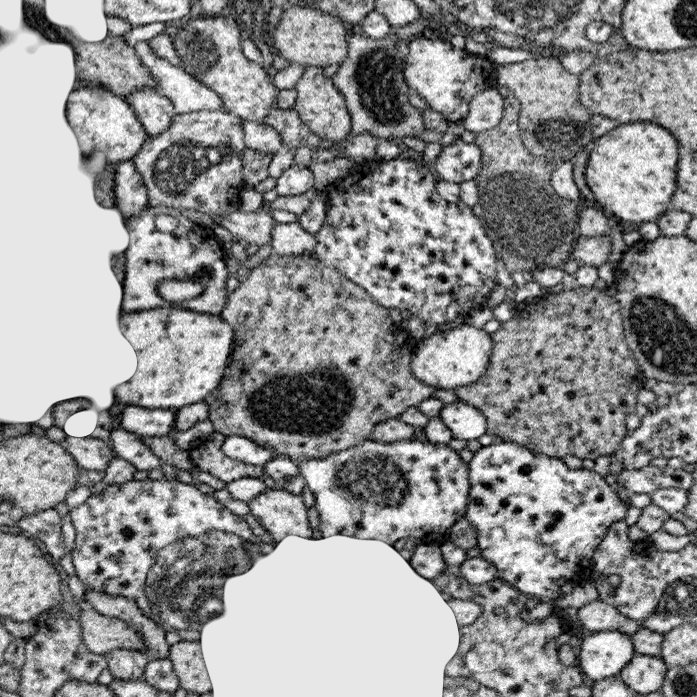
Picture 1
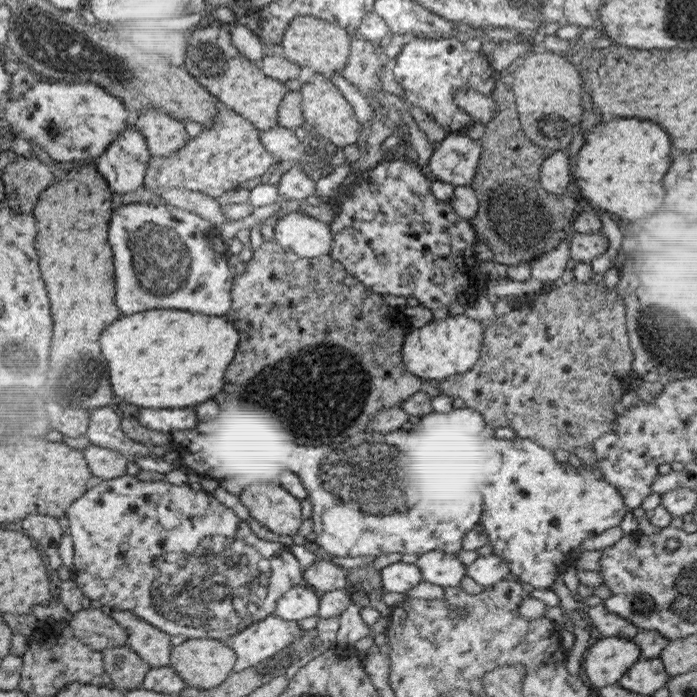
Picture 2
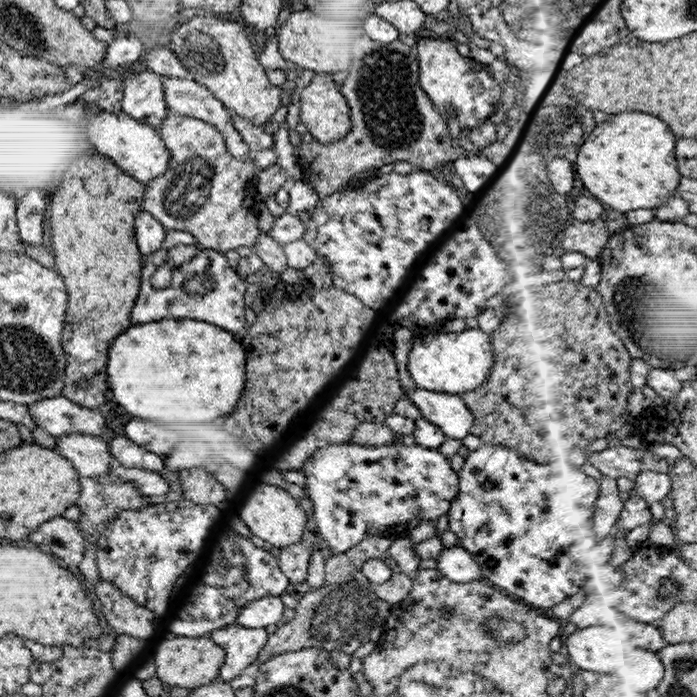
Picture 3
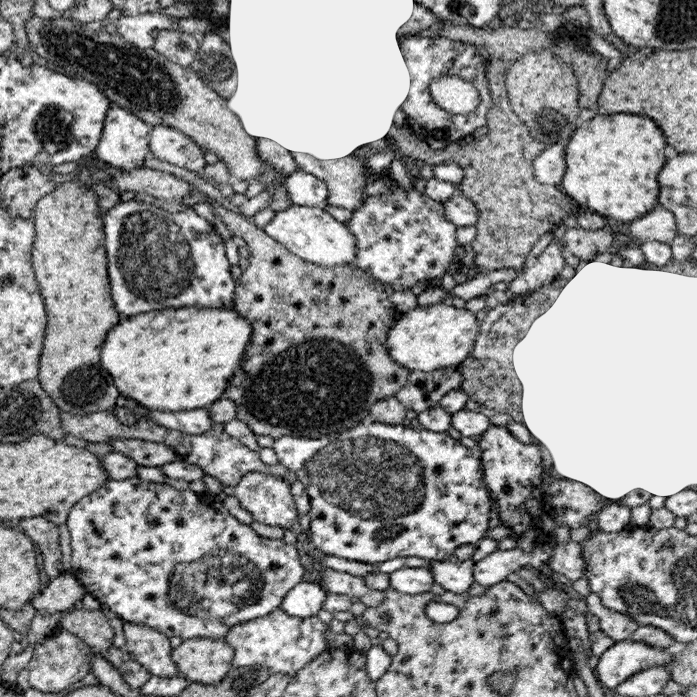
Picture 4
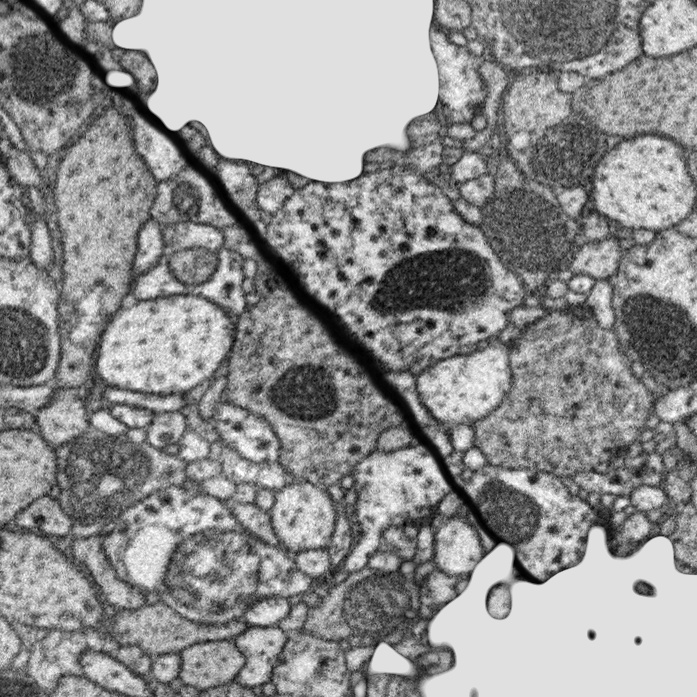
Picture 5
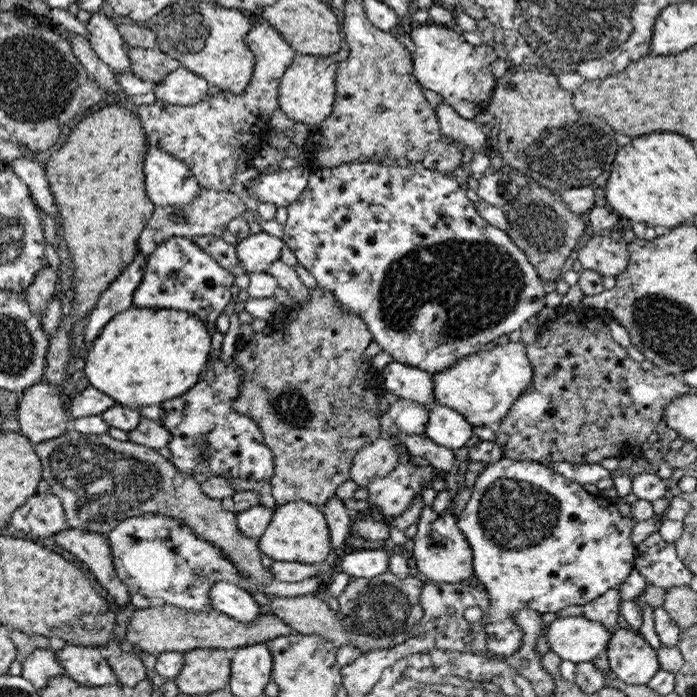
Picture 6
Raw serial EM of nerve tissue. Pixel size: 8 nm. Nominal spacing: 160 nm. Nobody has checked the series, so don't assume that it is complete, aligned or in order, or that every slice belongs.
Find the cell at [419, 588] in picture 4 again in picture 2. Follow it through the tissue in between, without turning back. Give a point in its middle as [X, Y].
[398, 578]

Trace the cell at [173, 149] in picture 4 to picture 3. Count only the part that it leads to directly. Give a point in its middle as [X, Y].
[142, 101]

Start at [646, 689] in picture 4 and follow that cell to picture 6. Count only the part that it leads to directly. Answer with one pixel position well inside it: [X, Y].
[630, 657]

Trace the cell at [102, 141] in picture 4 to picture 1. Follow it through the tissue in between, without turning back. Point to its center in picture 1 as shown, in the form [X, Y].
[131, 198]

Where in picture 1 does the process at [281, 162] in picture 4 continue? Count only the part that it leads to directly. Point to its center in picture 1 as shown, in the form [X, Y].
[196, 164]

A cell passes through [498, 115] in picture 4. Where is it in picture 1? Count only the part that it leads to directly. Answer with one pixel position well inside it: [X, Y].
[530, 227]

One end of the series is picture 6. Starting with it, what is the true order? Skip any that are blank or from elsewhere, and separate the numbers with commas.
6, 5, 3, 1, 2, 4

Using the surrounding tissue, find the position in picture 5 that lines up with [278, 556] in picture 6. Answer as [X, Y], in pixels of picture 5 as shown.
[288, 547]

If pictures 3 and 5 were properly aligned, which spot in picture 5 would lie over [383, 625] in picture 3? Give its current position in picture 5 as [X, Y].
[397, 621]

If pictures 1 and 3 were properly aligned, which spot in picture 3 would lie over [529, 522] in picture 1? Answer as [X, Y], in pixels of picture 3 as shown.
[521, 521]

